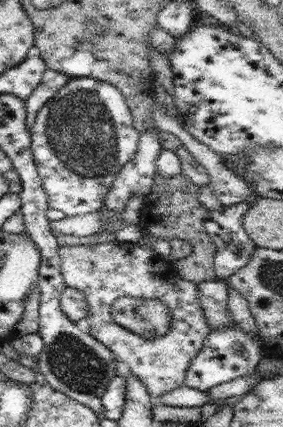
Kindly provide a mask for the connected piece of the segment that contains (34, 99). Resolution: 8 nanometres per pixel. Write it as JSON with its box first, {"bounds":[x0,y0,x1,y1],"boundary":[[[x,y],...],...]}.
{"bounds":[25,68,70,129],"boundary":[[[46,68],[43,73],[43,78],[38,84],[38,87],[34,88],[31,96],[25,101],[27,109],[27,123],[28,129],[31,129],[31,125],[34,123],[40,108],[59,90],[66,85],[66,82],[70,79],[67,74],[60,73],[59,71]]]}

